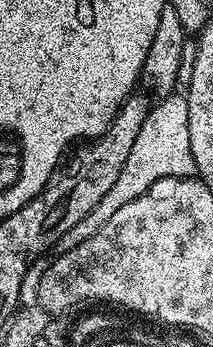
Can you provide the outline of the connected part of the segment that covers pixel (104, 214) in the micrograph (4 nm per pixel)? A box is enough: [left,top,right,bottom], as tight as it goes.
[52,92,196,255]

